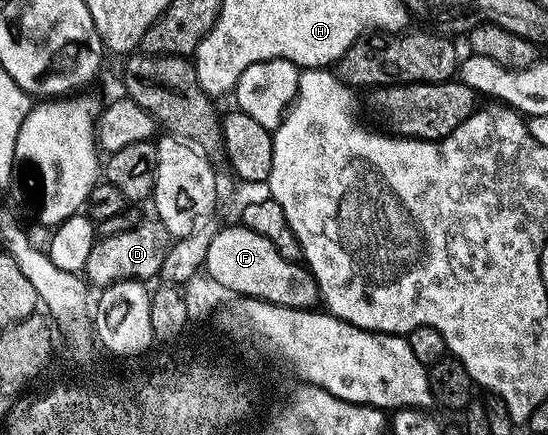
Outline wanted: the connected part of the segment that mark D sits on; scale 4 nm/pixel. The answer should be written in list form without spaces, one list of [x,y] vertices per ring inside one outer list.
[[[144,218],[138,225],[126,229],[125,232],[98,238],[89,251],[89,258],[84,262],[84,276],[92,286],[97,285],[99,289],[106,288],[117,281],[149,281],[149,278],[158,276],[172,240],[171,233],[158,218]]]

